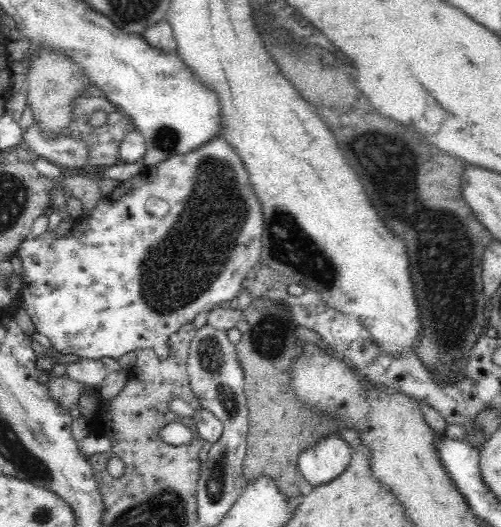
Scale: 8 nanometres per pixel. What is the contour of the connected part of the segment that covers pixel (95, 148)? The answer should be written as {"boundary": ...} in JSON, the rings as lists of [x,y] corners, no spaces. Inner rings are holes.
{"boundary":[[[85,97],[76,98],[74,100],[74,110],[72,110],[72,122],[66,126],[66,130],[62,130],[64,136],[78,138],[84,140],[89,148],[89,164],[99,167],[109,167],[116,164],[119,159],[119,146],[126,133],[130,130],[130,124],[124,115],[116,111],[114,104],[110,103],[104,97]],[[104,110],[107,114],[107,121],[99,127],[92,127],[88,118],[98,112]]]}

